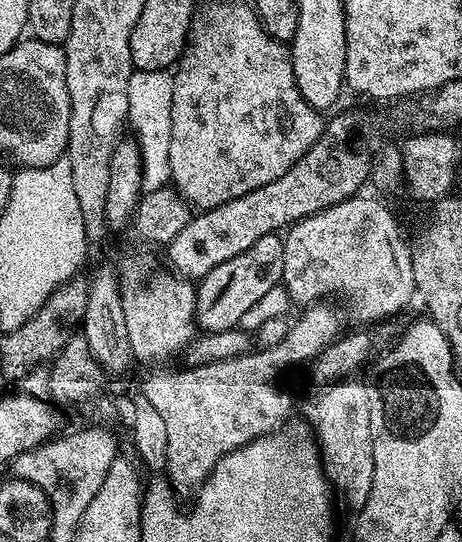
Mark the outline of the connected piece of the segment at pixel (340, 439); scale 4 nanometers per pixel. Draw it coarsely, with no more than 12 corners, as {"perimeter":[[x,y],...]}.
{"perimeter":[[337,380],[310,424],[332,490],[373,487],[369,387]]}

